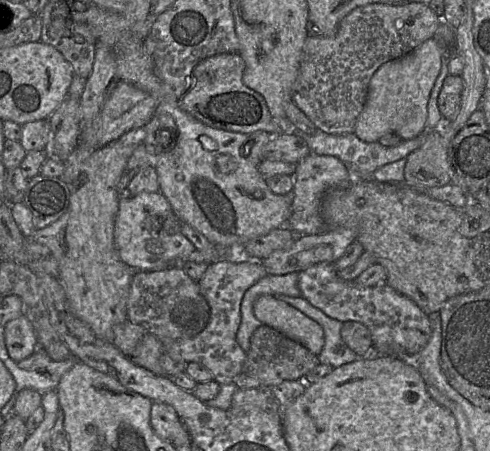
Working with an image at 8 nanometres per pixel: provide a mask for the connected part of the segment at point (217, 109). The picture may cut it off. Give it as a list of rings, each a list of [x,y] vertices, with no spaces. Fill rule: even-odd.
[[[223,53],[202,60],[193,69],[190,88],[179,101],[181,109],[212,128],[280,134],[281,128],[271,116],[263,96],[243,84],[244,69],[239,53]]]

